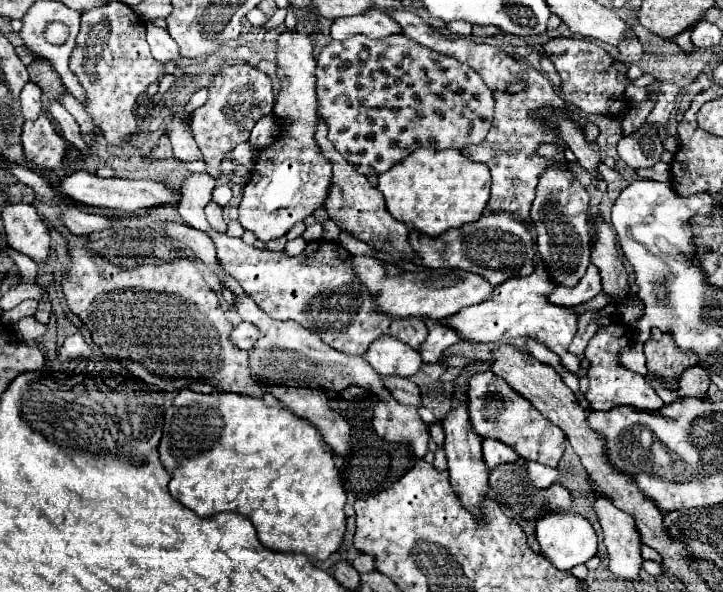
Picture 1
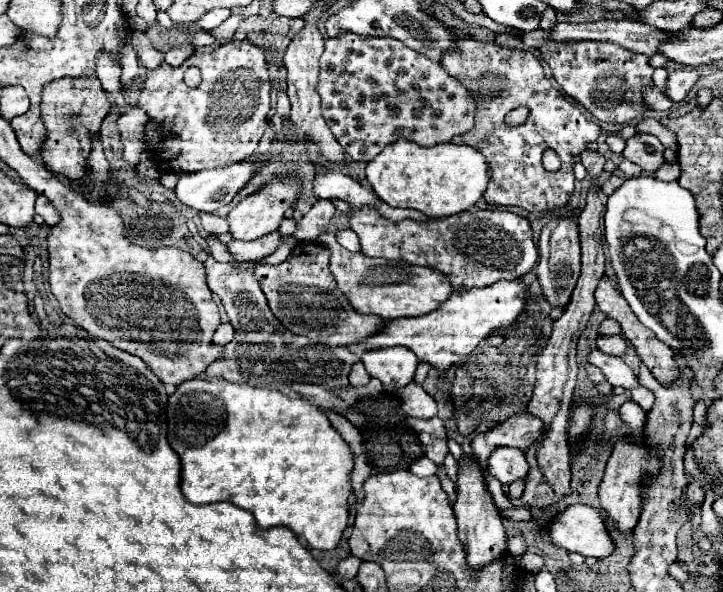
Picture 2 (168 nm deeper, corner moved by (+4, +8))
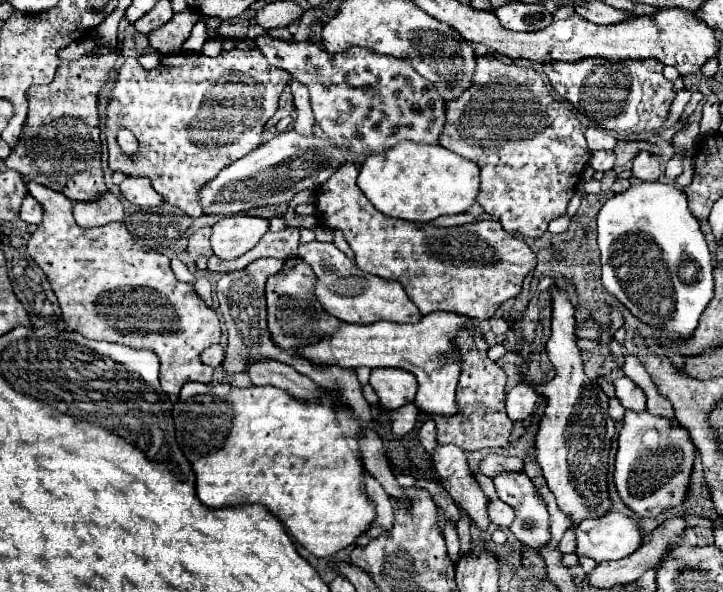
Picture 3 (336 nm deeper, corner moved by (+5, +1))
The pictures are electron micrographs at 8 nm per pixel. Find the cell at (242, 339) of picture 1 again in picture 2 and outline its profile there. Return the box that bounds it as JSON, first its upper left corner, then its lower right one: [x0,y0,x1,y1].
[212,324,234,346]

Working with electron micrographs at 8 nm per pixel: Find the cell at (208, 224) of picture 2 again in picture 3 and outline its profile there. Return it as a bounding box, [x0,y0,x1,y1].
[189,227,213,257]

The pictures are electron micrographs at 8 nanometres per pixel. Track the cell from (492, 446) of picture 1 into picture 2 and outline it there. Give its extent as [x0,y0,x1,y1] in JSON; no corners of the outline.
[488,448,528,484]

